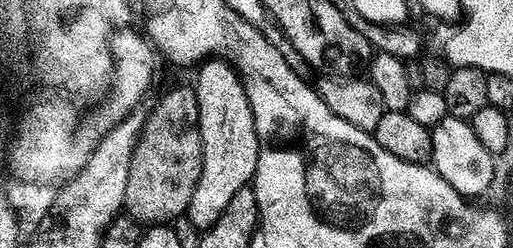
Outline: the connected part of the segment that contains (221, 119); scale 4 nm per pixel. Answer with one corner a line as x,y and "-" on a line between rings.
212,56
199,63
194,81
196,99
198,100
198,112
200,113
200,138
203,140
203,170
198,178
198,188
194,188
194,196
190,196
187,215
193,218
193,222
199,231
209,230
210,227
226,212
226,204
234,200
234,192
238,192
244,186
251,183
258,168
258,152
260,141
258,132
254,128
254,112
250,106
250,100
244,91
244,81
231,61
223,62
220,56

